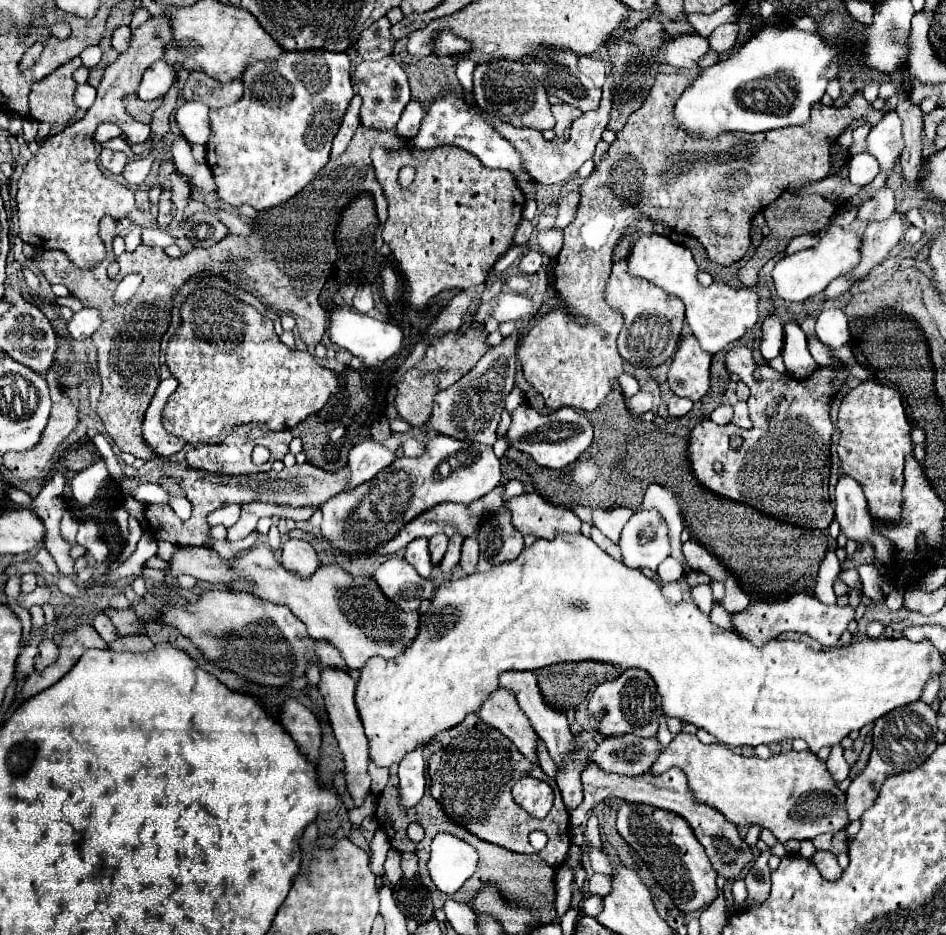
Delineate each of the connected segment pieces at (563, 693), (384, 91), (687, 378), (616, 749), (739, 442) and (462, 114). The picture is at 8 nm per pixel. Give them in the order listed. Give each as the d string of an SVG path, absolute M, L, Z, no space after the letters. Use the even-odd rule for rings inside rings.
M598 661L558 663L542 667L534 673L538 677L542 695L550 705L556 705L558 709L576 707L588 697L592 687L612 681L620 675L618 667L610 667L610 663Z
M390 55L380 61L362 61L354 69L354 83L358 87L358 93L362 97L362 109L360 109L360 123L364 127L376 129L376 131L396 131L396 123L410 103L410 87L404 69L400 63Z
M694 335L682 337L668 371L668 387L678 397L698 401L710 387L710 361L712 355L702 351Z
M616 735L604 737L592 753L592 763L606 773L636 777L650 771L658 755L660 747L656 737L644 739L636 735Z
M736 345L726 353L726 369L730 373L736 373L750 389L750 419L752 419L752 429L742 429L736 425L716 425L708 419L698 423L690 435L688 443L688 457L690 457L690 467L698 481L728 499L746 503L750 507L756 507L758 511L772 515L780 521L794 523L804 529L828 529L828 525L834 519L834 509L828 497L828 475L830 475L830 435L834 431L830 415L828 415L828 405L838 389L838 379L832 369L818 369L814 375L808 379L800 381L790 375L780 375L768 365L756 367L754 359L748 359L748 353L752 353L744 345ZM722 459L722 473L714 471L714 461L718 463Z
M448 93L440 99L436 99L432 103L430 111L424 115L418 135L412 139L412 147L418 151L436 149L436 147L444 147L444 145L460 147L460 149L472 153L488 169L508 169L514 175L524 175L524 179L530 179L530 175L522 169L518 153L514 151L514 147L510 143L506 143L506 139L478 115L478 111L472 111L466 105L462 95Z

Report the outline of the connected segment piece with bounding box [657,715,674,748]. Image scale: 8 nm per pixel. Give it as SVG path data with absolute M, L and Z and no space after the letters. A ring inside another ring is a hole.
M662 715L662 717L660 717L657 738L661 746L664 748L666 748L674 738L674 734L672 734L668 729L665 715Z

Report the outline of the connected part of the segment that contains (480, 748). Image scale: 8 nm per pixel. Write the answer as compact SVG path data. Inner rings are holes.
M458 723L458 727L450 727L450 731L440 731L434 741L438 741L442 749L428 759L428 773L432 781L430 791L454 823L462 825L484 841L502 845L510 851L538 853L554 869L564 863L572 841L570 815L554 779L550 779L536 763L528 763L528 759L514 747L514 743L494 727L466 727L464 723ZM522 775L538 777L554 789L554 807L544 819L532 817L512 799L510 789ZM534 829L540 829L548 835L548 843L542 851L534 851L534 847L528 843L528 835Z

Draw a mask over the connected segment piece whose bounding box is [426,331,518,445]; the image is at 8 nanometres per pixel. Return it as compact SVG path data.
M518 333L504 337L504 341L488 349L488 353L466 373L460 381L456 381L452 387L440 391L436 395L434 411L426 427L464 441L480 441L484 445L492 445L496 441L496 425L500 421L506 397L510 395L514 387L514 373L516 371L504 371L516 367L516 347L518 347Z

